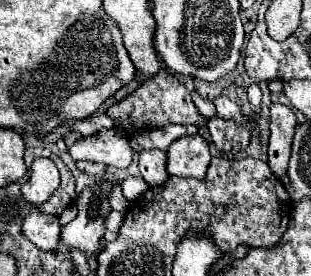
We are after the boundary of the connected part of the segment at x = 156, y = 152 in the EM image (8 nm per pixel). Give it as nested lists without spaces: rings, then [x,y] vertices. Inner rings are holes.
[[[152,149],[150,153],[140,153],[140,173],[150,187],[166,183],[168,179],[166,153],[160,149]]]

